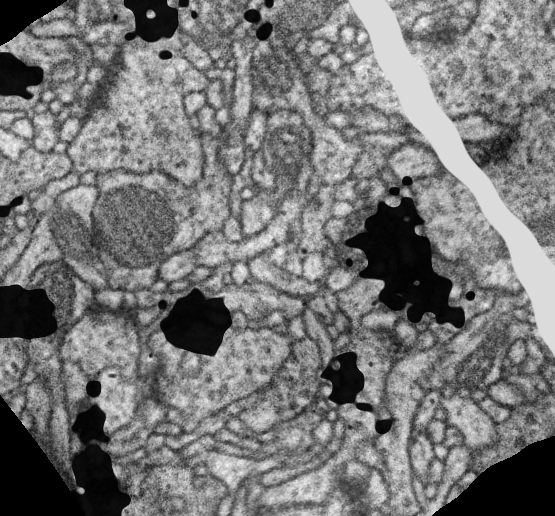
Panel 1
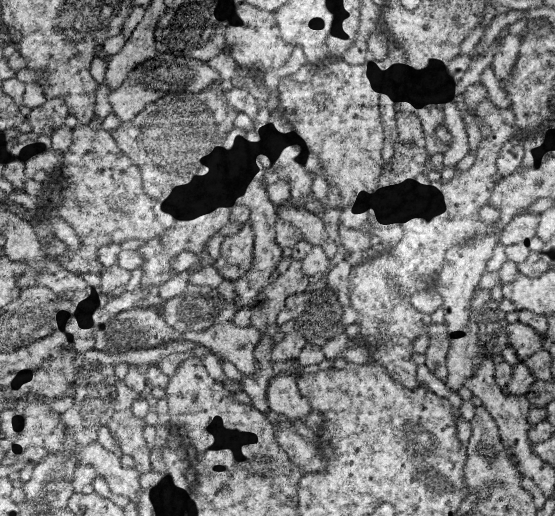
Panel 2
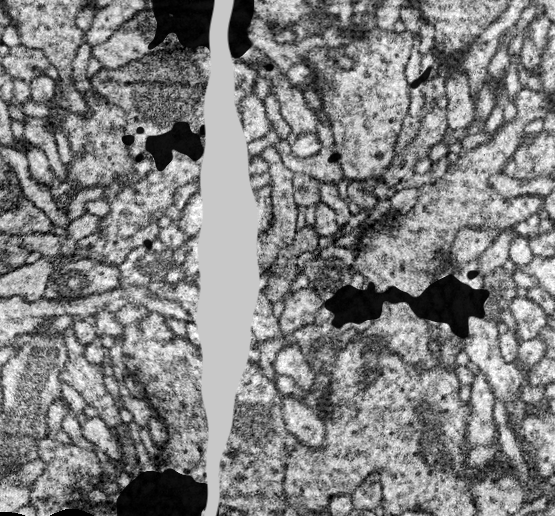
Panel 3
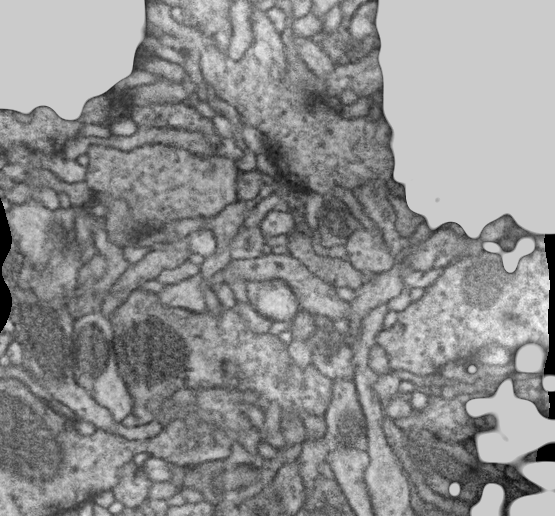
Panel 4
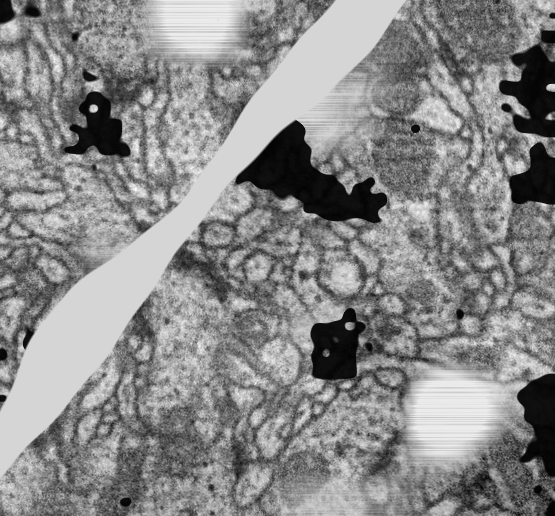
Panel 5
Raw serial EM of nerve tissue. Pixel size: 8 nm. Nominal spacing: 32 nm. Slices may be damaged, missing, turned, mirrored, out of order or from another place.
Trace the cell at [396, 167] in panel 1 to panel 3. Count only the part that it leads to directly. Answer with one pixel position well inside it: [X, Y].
[290, 361]

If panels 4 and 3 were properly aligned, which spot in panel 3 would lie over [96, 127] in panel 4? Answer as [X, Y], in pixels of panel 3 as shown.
[430, 40]

